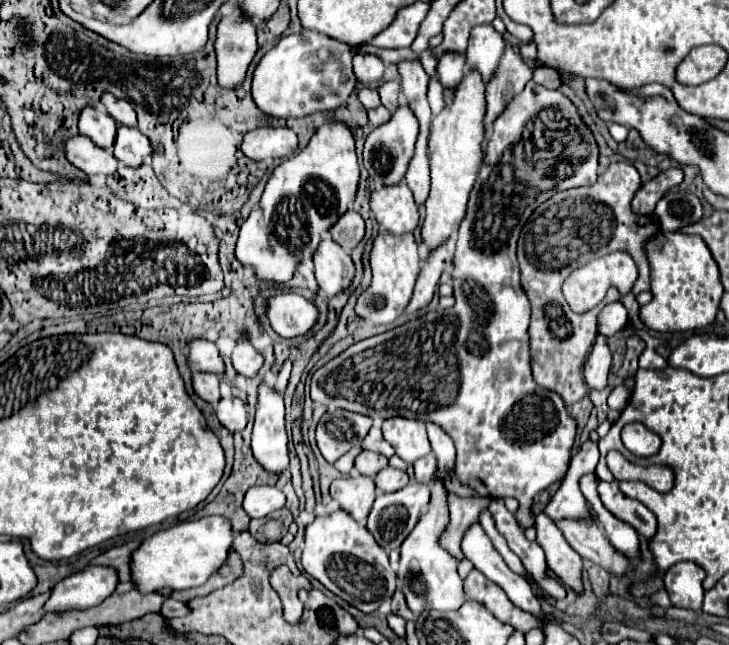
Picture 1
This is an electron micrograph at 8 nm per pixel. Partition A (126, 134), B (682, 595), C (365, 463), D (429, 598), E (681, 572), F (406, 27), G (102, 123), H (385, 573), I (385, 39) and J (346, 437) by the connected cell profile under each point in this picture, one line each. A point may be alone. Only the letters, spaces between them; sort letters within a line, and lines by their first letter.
A
B E
C
D
F I
G
H
J

